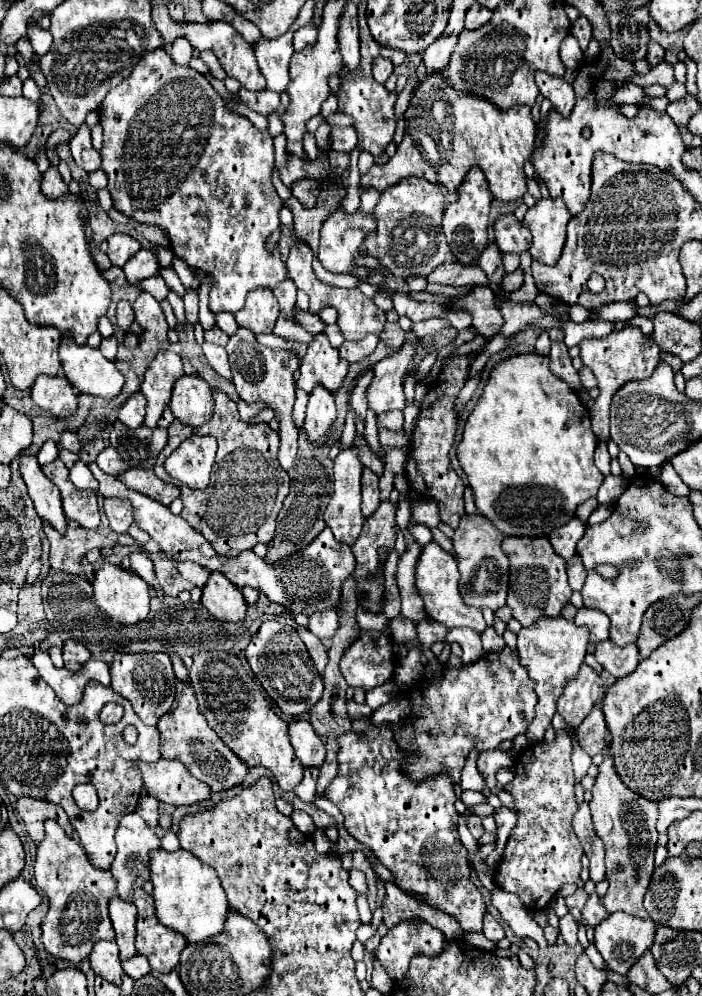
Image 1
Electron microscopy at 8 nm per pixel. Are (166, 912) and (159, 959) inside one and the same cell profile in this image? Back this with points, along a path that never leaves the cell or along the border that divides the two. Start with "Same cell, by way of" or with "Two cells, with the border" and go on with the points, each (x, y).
Two cells, with the border (152, 894), (155, 914), (159, 922), (163, 926), (182, 934), (188, 943)

